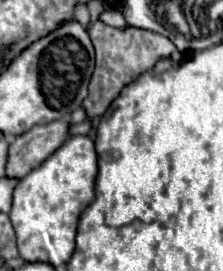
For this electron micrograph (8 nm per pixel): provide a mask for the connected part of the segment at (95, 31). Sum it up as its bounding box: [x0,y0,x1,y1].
[82,21,178,119]

